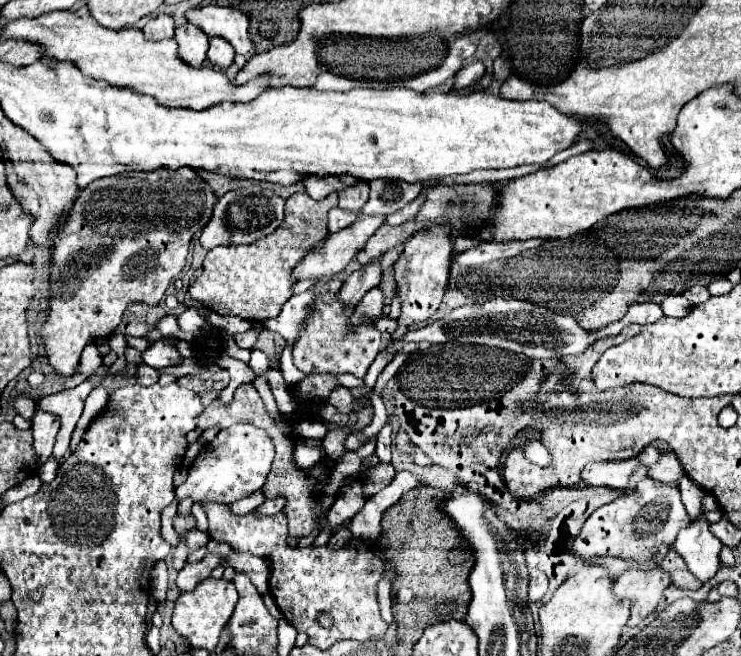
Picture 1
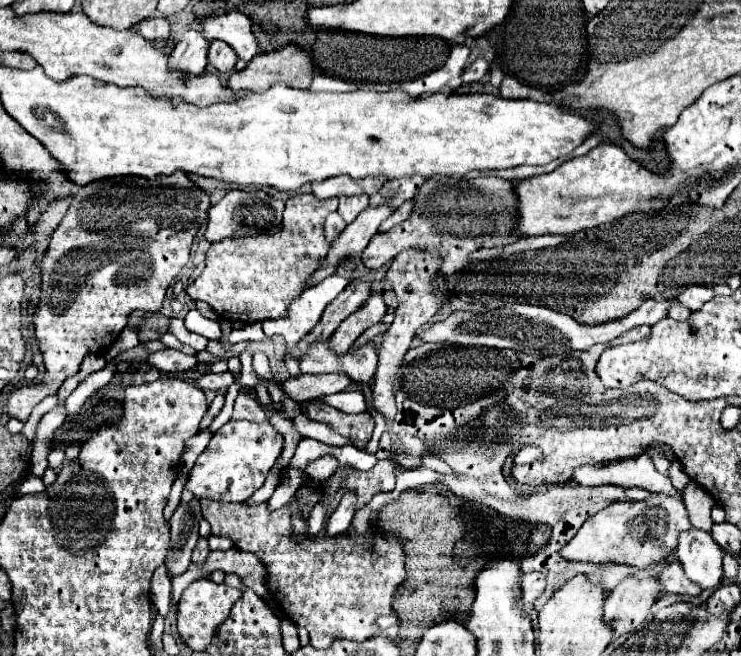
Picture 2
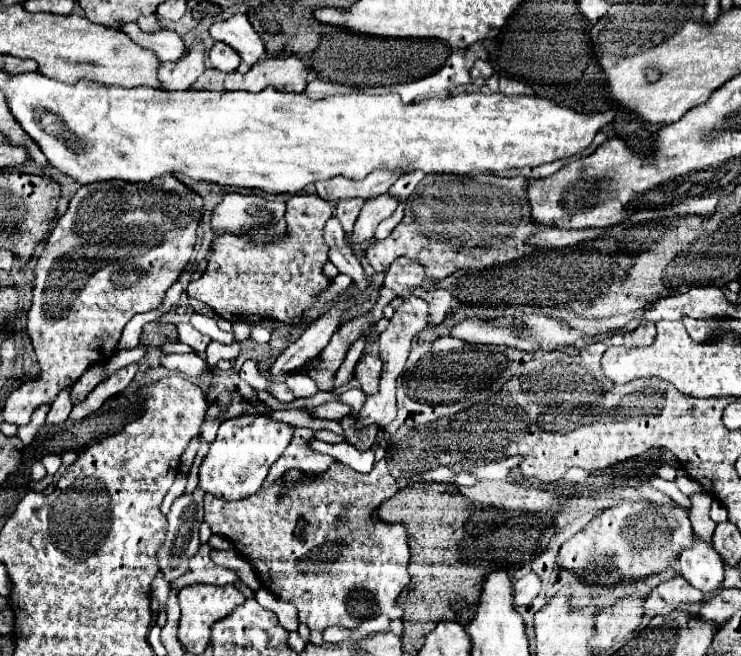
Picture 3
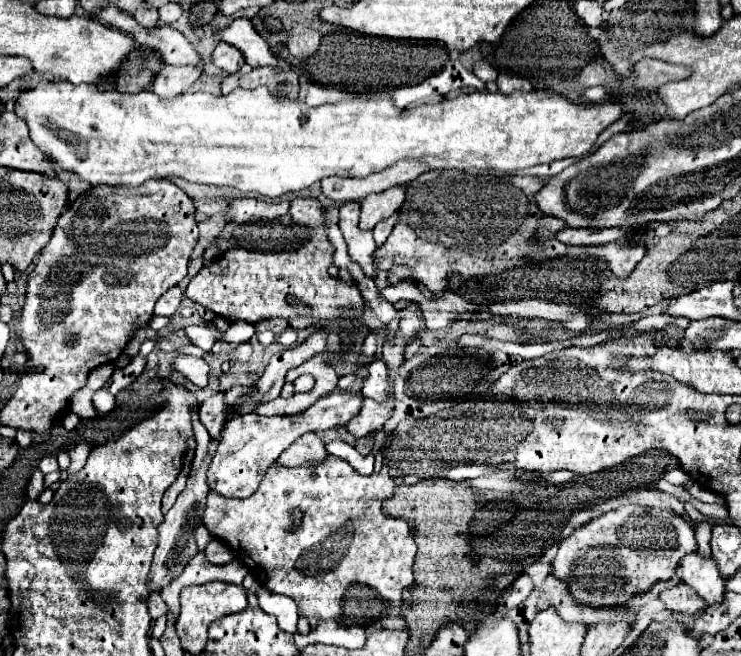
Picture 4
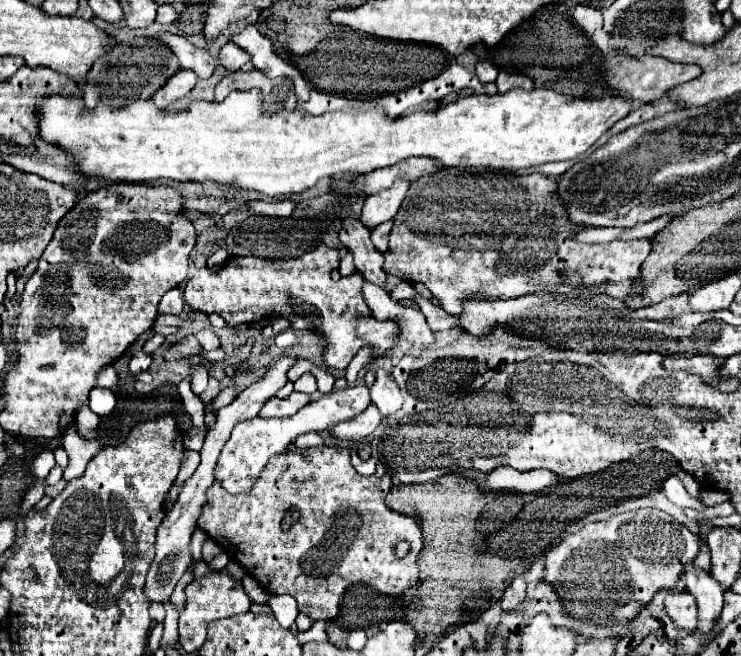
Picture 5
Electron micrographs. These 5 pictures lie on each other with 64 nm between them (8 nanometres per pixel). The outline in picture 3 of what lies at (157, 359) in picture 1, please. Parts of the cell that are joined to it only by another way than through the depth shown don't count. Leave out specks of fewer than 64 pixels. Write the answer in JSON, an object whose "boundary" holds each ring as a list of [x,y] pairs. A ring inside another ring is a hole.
{"boundary":[[[190,352],[190,354],[164,354],[160,358],[160,366],[168,368],[168,370],[174,370],[174,372],[188,374],[196,380],[200,380],[204,370],[206,370],[206,362],[194,352]]]}

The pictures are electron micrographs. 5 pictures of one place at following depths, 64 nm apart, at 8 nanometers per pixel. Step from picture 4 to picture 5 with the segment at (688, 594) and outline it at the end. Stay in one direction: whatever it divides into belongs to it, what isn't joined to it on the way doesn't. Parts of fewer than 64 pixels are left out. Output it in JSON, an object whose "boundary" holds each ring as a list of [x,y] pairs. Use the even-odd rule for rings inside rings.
{"boundary":[[[672,590],[666,594],[666,612],[678,624],[678,628],[692,632],[696,628],[696,600],[686,590]]]}

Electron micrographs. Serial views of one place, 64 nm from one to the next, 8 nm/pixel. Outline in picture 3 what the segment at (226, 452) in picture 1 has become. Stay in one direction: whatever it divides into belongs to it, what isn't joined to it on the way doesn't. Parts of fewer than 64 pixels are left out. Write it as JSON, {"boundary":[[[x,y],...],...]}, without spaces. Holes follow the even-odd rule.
{"boundary":[[[264,414],[224,420],[218,428],[216,440],[210,444],[208,454],[200,462],[198,488],[226,502],[244,500],[256,494],[262,488],[270,466],[282,456],[284,448],[290,444],[290,438],[290,424],[276,422]]]}

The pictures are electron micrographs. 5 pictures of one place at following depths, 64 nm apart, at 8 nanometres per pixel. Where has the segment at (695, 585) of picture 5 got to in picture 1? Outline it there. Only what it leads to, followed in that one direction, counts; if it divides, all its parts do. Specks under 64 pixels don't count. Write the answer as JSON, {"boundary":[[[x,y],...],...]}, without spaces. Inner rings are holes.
{"boundary":[[[702,512],[696,520],[688,524],[688,528],[682,528],[678,532],[676,542],[672,548],[686,560],[690,572],[700,580],[708,582],[718,566],[720,566],[720,540],[710,532],[710,520],[708,512]]]}

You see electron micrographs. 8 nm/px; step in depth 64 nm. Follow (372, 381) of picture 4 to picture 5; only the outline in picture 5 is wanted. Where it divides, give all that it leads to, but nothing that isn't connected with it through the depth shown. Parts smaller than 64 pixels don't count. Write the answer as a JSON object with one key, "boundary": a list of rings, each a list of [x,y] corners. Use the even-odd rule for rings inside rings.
{"boundary":[[[382,366],[376,368],[376,380],[370,386],[370,396],[372,396],[372,402],[380,408],[382,416],[386,418],[392,416],[402,406],[400,388],[396,386],[392,376]]]}

